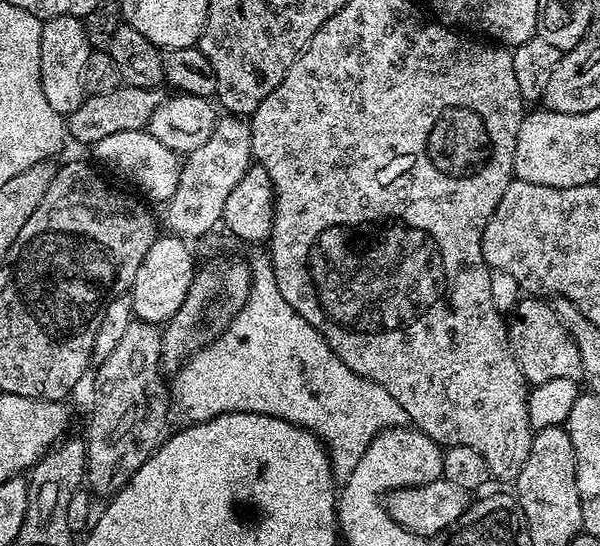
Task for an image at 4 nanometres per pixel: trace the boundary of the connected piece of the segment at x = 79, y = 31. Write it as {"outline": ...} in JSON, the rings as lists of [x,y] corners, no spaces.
{"outline":[[[58,16],[49,18],[42,25],[42,48],[40,49],[40,79],[42,92],[46,92],[46,100],[50,100],[50,108],[61,116],[73,114],[84,103],[84,69],[90,53],[88,46],[88,30],[79,18]]]}

